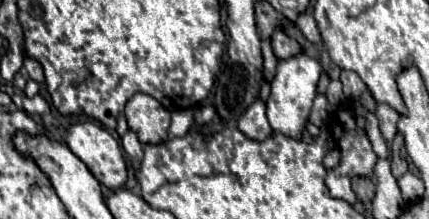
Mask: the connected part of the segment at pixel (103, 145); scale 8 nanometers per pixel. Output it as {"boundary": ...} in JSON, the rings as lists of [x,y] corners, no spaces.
{"boundary":[[[75,123],[67,131],[67,145],[101,185],[109,189],[125,185],[127,165],[121,147],[103,127],[95,123]]]}

